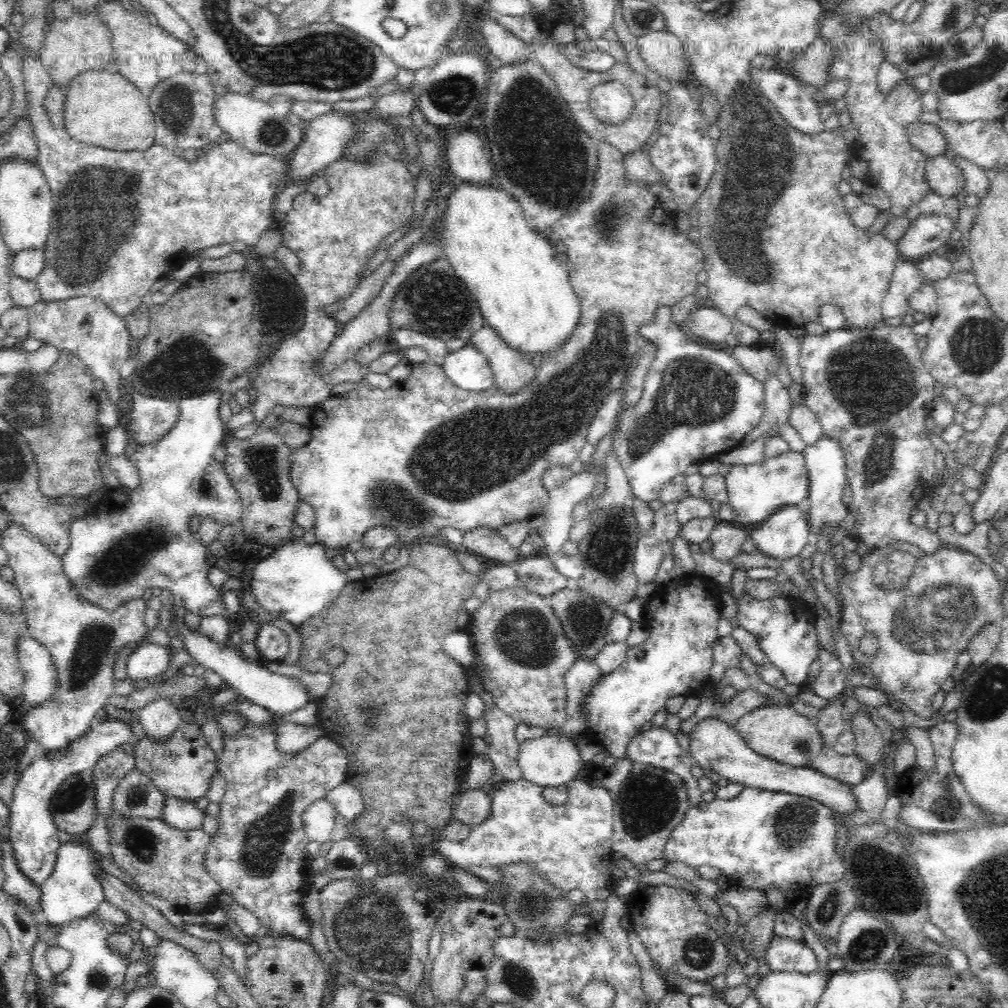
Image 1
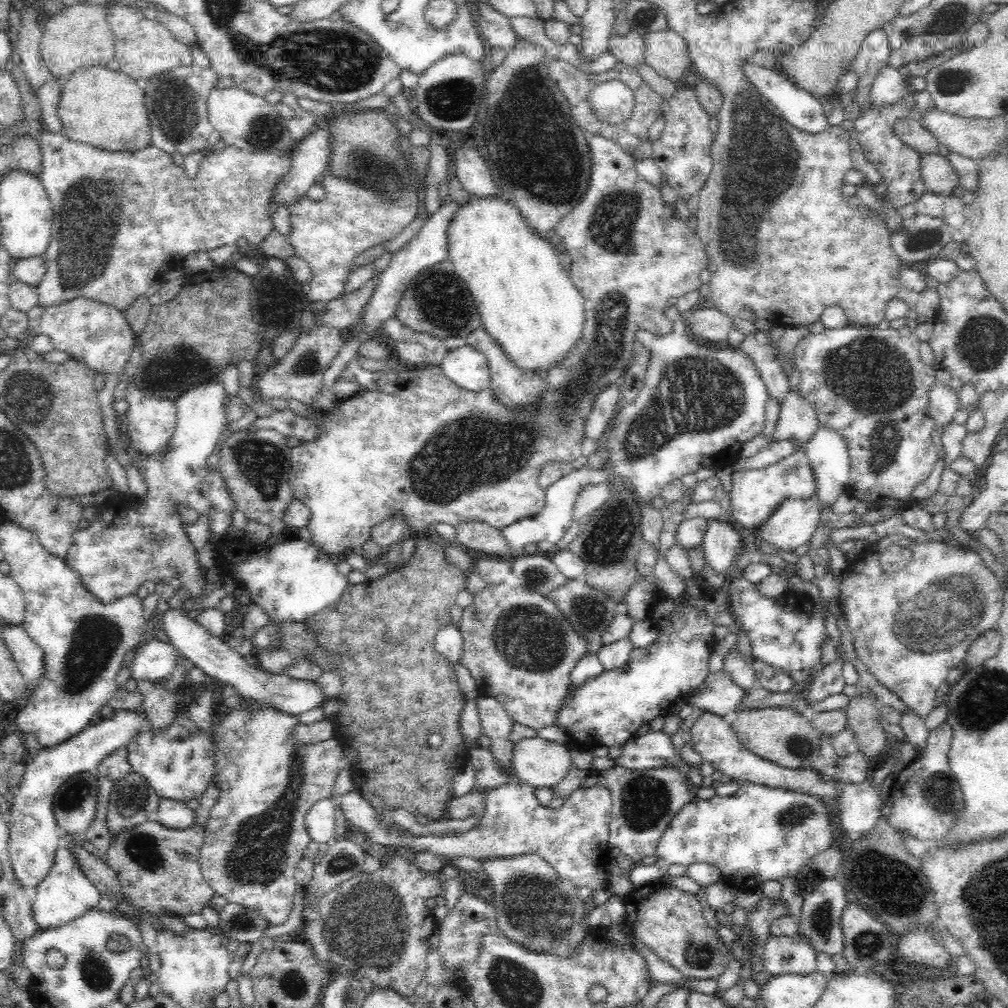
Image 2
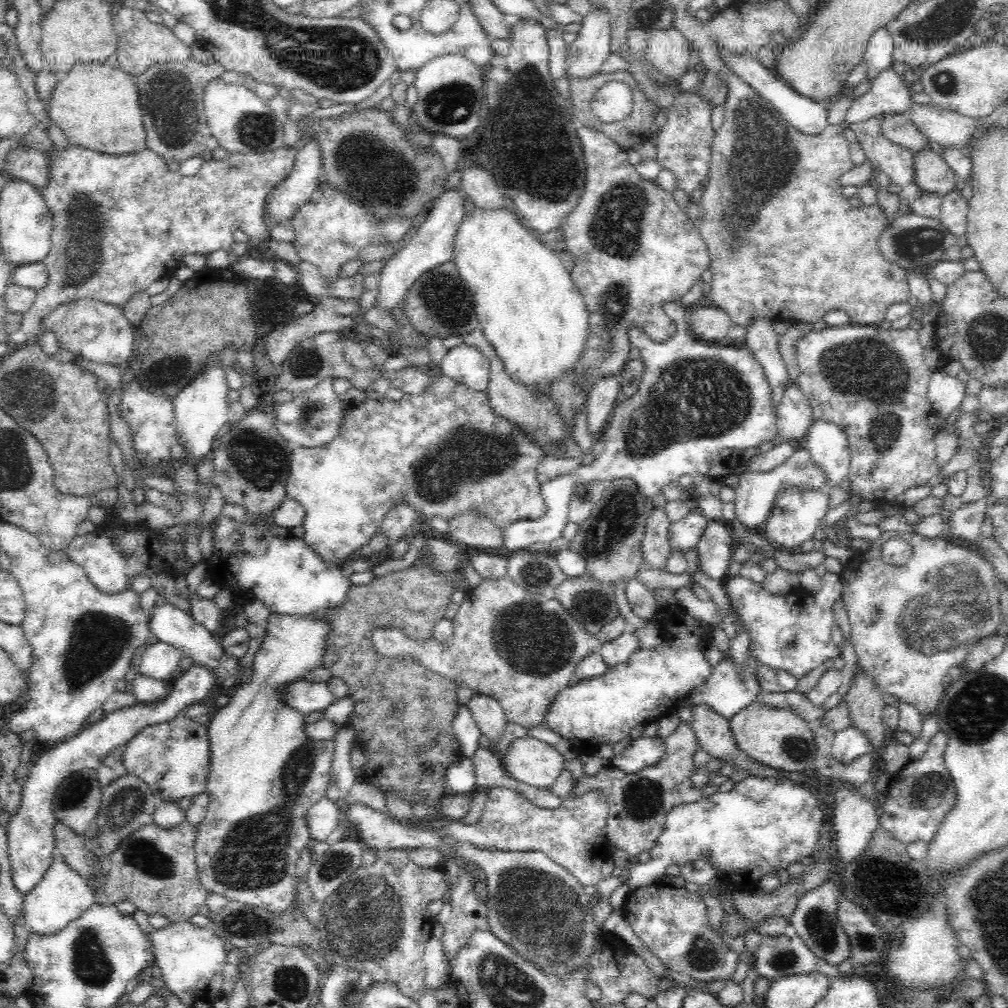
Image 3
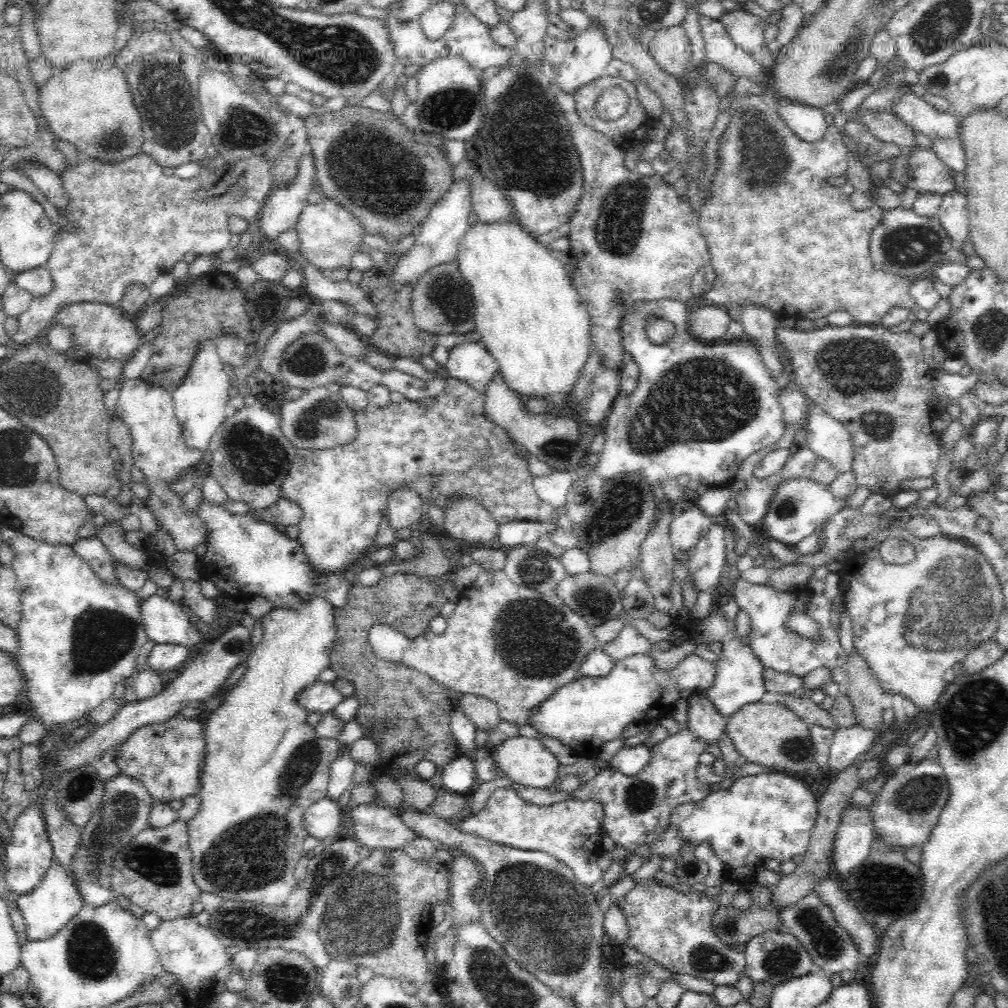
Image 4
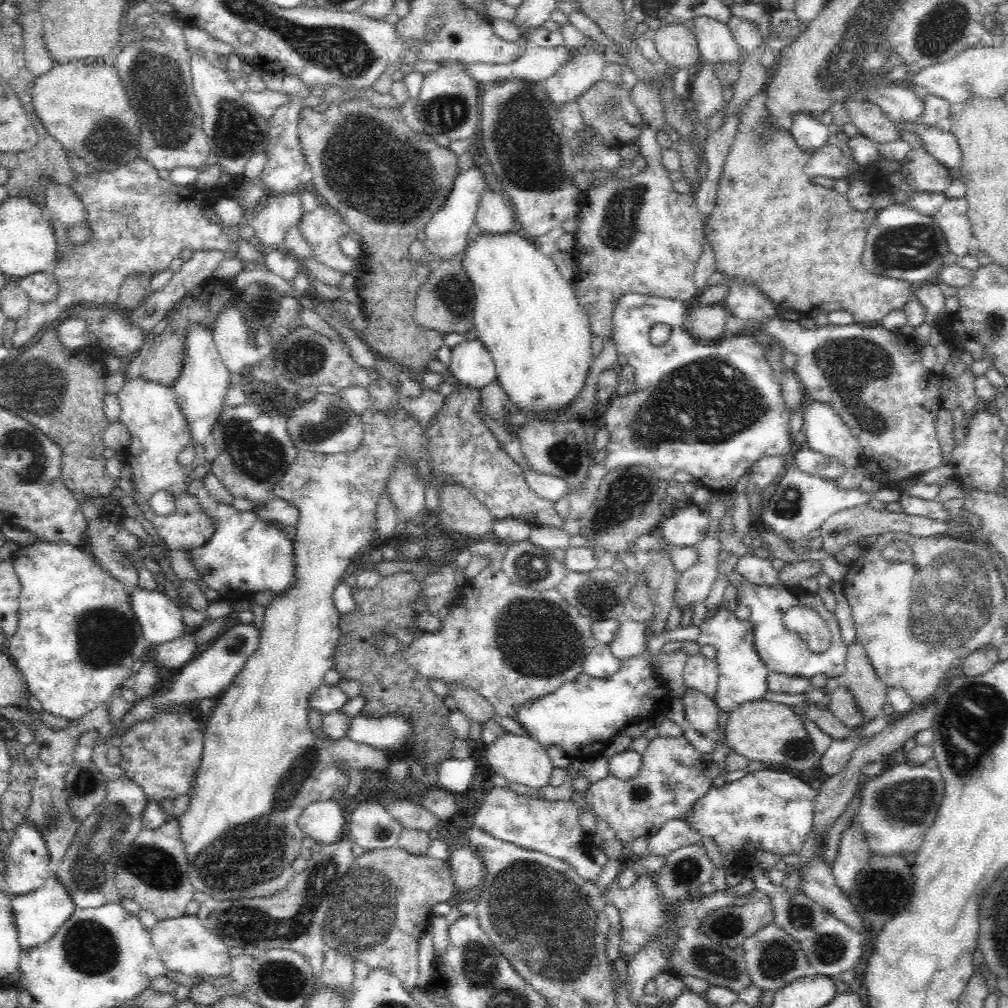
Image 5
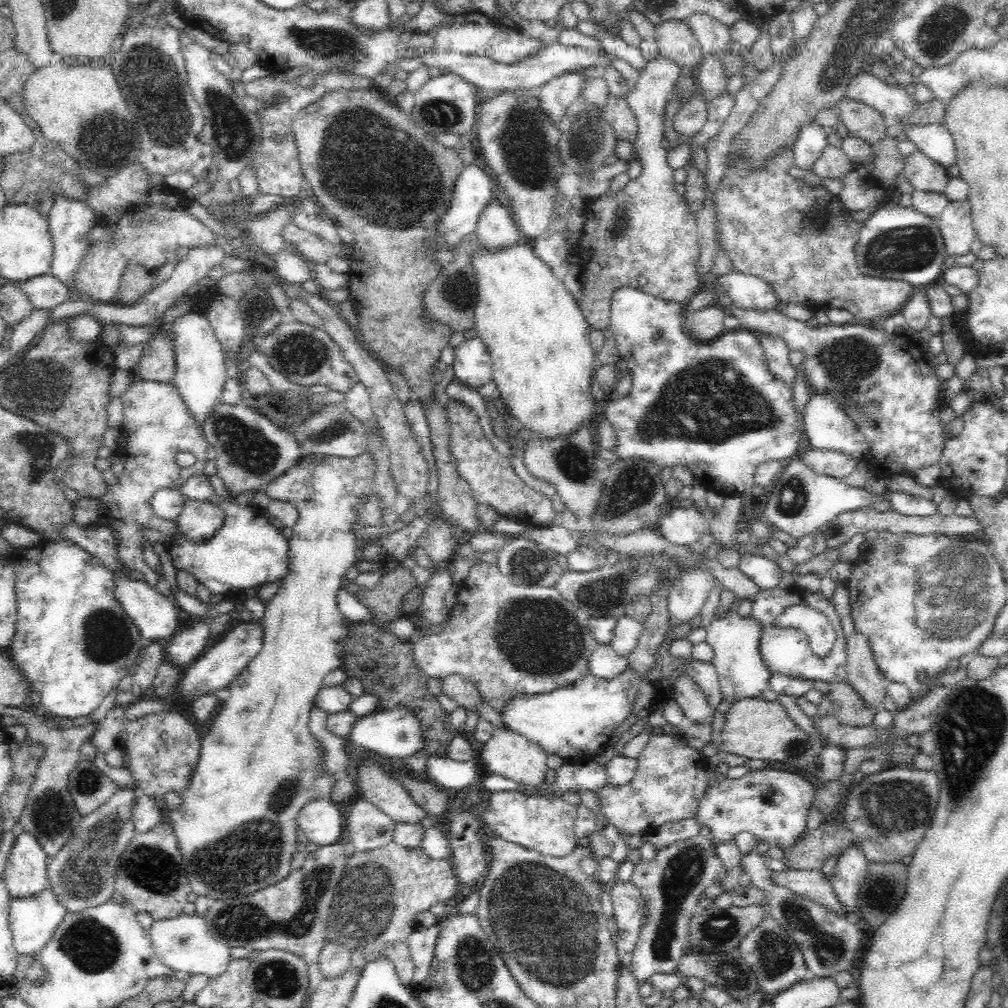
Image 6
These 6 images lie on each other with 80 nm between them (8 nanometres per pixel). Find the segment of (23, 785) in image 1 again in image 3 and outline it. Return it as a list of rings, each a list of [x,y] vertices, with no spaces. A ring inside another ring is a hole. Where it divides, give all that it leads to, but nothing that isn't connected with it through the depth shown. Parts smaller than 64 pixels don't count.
[[[194,665],[182,674],[182,678],[173,682],[173,689],[164,700],[154,704],[138,703],[106,714],[103,720],[89,724],[68,742],[58,743],[54,748],[45,750],[34,758],[22,784],[20,806],[5,826],[12,879],[22,894],[29,893],[42,881],[53,862],[57,822],[53,813],[53,798],[59,784],[72,773],[96,769],[104,757],[114,752],[115,748],[125,748],[144,728],[168,722],[182,714],[190,705],[208,698],[208,692],[212,690],[216,679],[208,668]]]

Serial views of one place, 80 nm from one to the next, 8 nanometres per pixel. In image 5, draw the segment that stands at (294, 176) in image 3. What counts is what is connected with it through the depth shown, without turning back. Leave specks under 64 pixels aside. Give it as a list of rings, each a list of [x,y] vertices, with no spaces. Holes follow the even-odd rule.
[[[301,185],[295,192],[268,195],[254,216],[244,221],[256,231],[255,243],[262,251],[282,247],[285,234],[299,224],[305,211],[301,200],[304,192]]]

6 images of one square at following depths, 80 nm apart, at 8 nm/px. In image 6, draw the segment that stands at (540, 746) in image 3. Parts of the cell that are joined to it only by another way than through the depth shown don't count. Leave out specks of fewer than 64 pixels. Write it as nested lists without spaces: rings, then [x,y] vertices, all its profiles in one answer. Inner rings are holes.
[[[507,729],[494,732],[490,742],[486,743],[481,750],[482,760],[489,774],[494,773],[504,776],[508,780],[514,781],[522,786],[540,787],[545,783],[548,764],[546,758],[547,752],[538,744],[527,740],[526,737]]]

